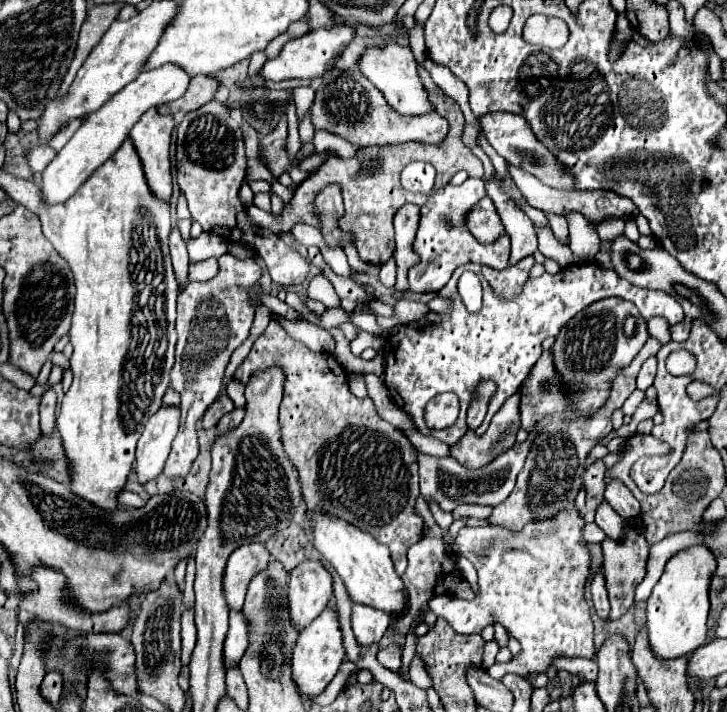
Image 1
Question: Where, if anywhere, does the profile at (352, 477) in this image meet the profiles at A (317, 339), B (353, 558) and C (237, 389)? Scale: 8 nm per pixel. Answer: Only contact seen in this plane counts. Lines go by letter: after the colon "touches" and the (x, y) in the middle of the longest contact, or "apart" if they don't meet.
A: touches (298, 341)
B: touches (366, 532)
C: touches (239, 381)

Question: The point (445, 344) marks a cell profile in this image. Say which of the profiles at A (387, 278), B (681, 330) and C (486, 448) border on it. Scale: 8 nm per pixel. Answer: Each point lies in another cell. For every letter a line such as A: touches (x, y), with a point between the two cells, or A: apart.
A: apart
B: touches (677, 322)
C: touches (494, 414)

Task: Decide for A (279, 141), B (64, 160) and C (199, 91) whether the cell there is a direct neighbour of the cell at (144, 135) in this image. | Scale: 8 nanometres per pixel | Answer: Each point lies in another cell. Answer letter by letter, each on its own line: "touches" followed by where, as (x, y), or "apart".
A: apart
B: touches (138, 120)
C: touches (163, 114)

